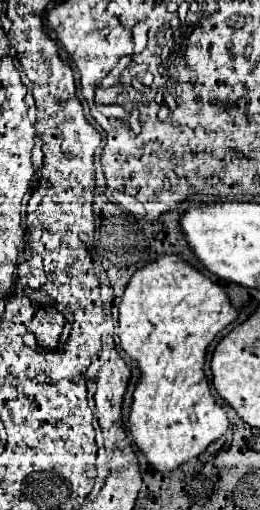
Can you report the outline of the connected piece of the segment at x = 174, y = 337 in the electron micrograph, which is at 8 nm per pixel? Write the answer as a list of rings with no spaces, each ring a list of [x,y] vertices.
[[[178,255],[160,257],[154,263],[148,263],[144,269],[138,269],[126,285],[118,309],[120,345],[126,357],[132,359],[140,371],[128,415],[130,433],[148,463],[160,473],[170,473],[182,463],[202,455],[208,445],[222,437],[228,429],[228,417],[222,407],[216,405],[208,387],[208,379],[204,375],[204,355],[216,333],[230,325],[236,319],[238,311],[230,305],[220,285],[210,281]]]

